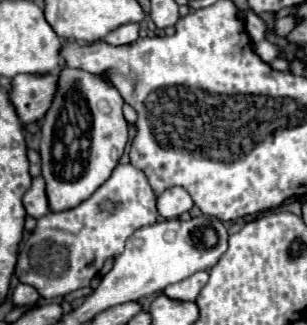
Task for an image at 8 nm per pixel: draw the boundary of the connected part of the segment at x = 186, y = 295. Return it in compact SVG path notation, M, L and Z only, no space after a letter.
M195 272L193 276L181 280L181 282L175 282L171 286L167 286L163 290L165 296L173 298L173 300L183 300L183 302L191 302L199 296L199 292L203 290L203 286L207 284L209 280L209 274L207 272Z

